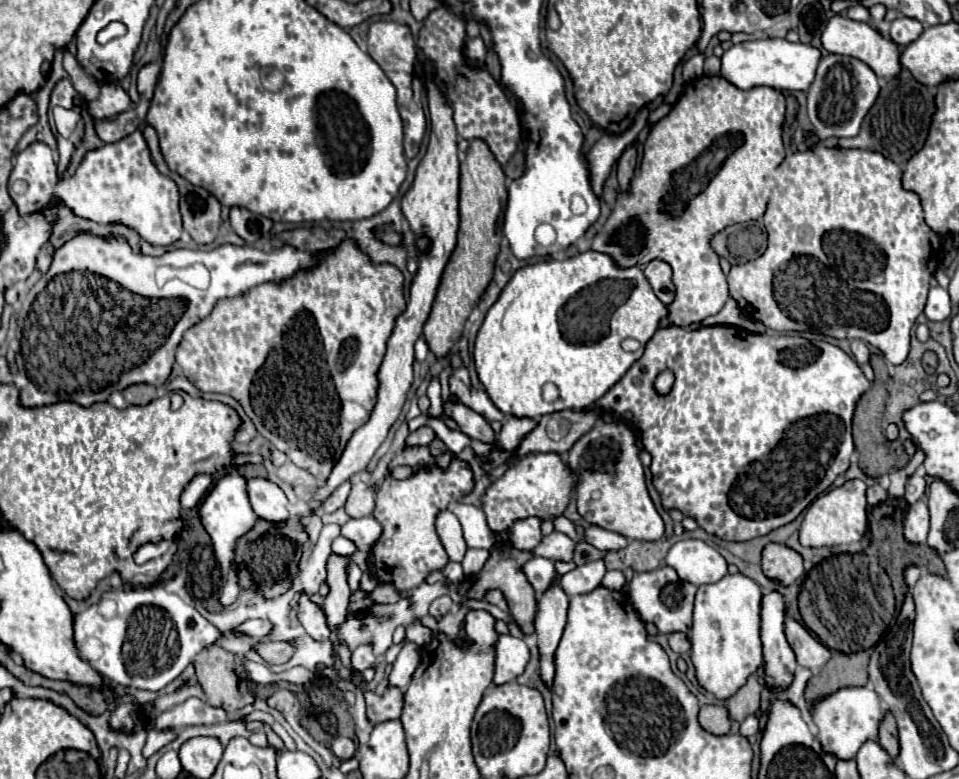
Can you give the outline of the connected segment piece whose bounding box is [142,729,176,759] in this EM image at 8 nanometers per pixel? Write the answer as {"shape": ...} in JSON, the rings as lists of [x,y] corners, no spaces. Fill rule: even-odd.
{"shape":[[[156,729],[148,731],[148,741],[146,741],[146,745],[144,745],[142,755],[148,759],[148,757],[154,755],[158,749],[162,749],[166,743],[170,743],[174,737],[176,737],[174,731],[156,731]]]}

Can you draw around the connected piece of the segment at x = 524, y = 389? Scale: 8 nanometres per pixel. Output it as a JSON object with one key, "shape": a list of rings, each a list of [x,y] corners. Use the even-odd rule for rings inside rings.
{"shape":[[[584,251],[564,261],[540,261],[526,265],[512,275],[498,301],[486,313],[474,345],[476,371],[492,403],[508,415],[538,419],[560,409],[580,411],[598,401],[624,377],[632,363],[640,359],[642,347],[656,333],[664,317],[668,317],[668,309],[654,295],[644,271],[640,267],[622,269],[606,253]],[[572,323],[580,325],[576,327],[580,335],[572,333]],[[628,337],[640,341],[642,347],[632,353],[624,351],[620,343]],[[546,381],[556,383],[560,389],[560,397],[554,403],[546,403],[542,399],[542,385]]]}

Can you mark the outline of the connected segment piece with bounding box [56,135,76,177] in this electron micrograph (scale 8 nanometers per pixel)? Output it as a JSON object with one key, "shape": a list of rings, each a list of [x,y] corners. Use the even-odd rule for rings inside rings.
{"shape":[[[60,135],[58,137],[58,153],[60,153],[60,161],[58,161],[58,175],[62,177],[64,171],[68,169],[70,165],[70,159],[72,159],[72,153],[74,153],[74,141],[76,137],[70,137],[70,139],[64,139]]]}

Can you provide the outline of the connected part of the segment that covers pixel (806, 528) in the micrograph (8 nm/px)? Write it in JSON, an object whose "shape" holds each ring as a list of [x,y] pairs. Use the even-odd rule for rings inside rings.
{"shape":[[[850,479],[842,487],[834,487],[822,497],[814,499],[806,509],[804,521],[800,525],[800,543],[804,547],[832,547],[842,543],[856,543],[866,535],[868,513],[866,513],[866,483],[860,479]]]}

